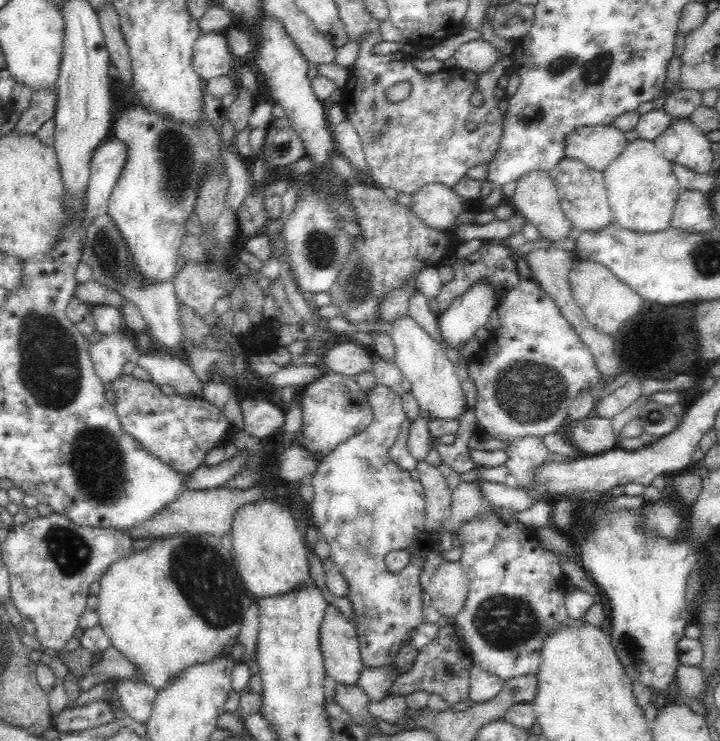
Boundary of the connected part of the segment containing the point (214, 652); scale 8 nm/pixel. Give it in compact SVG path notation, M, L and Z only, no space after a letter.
M180 534L180 536L164 536L164 538L159 536L151 538L151 541L152 544L148 548L134 551L131 555L110 564L107 571L100 577L97 612L99 624L103 628L103 631L110 637L110 644L138 667L138 671L142 673L142 682L154 687L156 692L158 692L161 688L166 687L168 683L171 683L171 680L175 679L180 671L192 665L208 662L222 656L223 646L234 640L240 632L242 619L248 608L250 608L253 598L248 595L247 589L244 586L233 557L233 551L230 552L228 548L222 545L221 538L208 536L208 534Z

